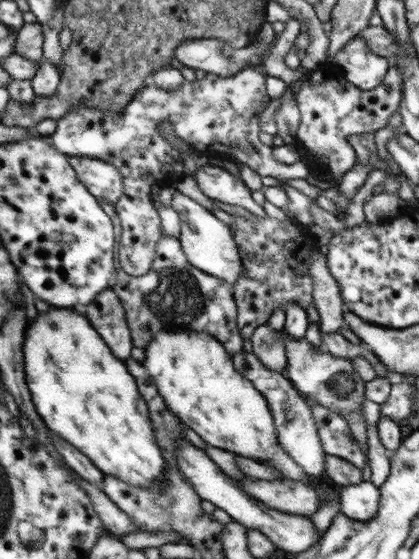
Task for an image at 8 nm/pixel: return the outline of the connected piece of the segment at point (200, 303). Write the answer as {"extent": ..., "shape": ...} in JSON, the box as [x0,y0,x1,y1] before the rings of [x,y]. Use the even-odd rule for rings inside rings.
{"extent":[113,236,243,356],"shape":[[[166,236],[160,239],[159,254],[148,274],[134,277],[121,267],[113,286],[126,313],[133,347],[148,347],[152,337],[162,329],[172,332],[198,331],[215,336],[231,356],[243,350],[233,288],[226,280],[198,269],[187,259],[180,240]]]}

